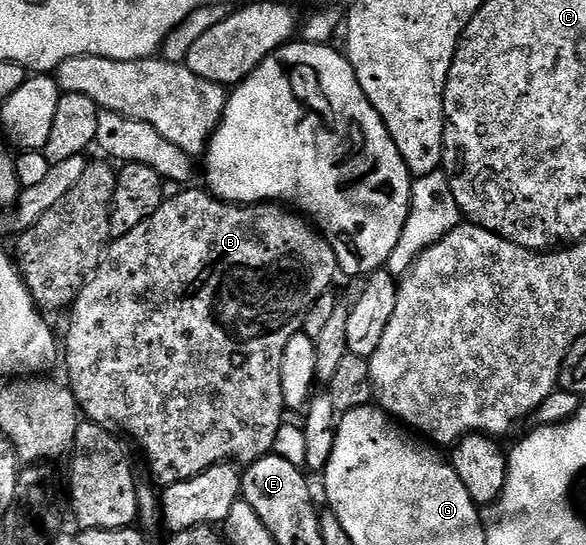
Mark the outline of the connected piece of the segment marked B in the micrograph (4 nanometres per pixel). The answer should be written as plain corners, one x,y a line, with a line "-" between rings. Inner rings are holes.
190,189
177,190
180,192
173,199
172,196
165,198
162,206
146,217
142,225
130,229
130,233
115,236
109,242
99,267
84,284
70,308
72,320
68,323
68,336
62,339
62,363
68,366
66,383
71,387
81,412
93,423
129,431
136,438
137,445
144,450
149,473
157,479
157,484
164,487
187,483
219,463
235,461
247,465
258,461
263,455
273,454
278,429
286,422
282,389
282,361
286,344
290,337
301,334
306,313
310,313
314,301
318,301
322,293
330,290
333,286
331,283
338,276
334,249
323,234
295,210
272,201
255,205
225,203
207,189
186,190

